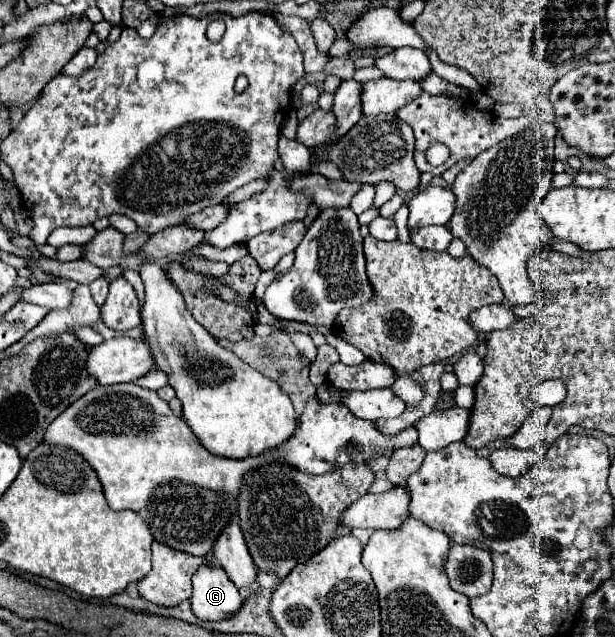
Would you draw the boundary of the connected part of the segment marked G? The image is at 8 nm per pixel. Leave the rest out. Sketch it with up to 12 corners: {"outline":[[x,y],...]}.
{"outline":[[222,567],[192,577],[192,613],[202,621],[232,617],[244,603]]}

